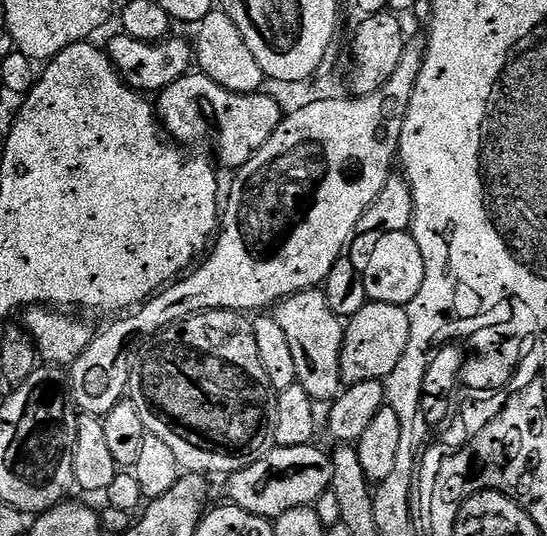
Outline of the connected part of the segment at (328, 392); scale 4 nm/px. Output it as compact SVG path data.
M309 290L288 296L275 305L274 315L278 326L282 326L282 331L286 334L286 342L290 342L290 351L294 354L296 383L304 387L313 401L335 400L342 391L340 355L346 324L341 317L334 314L334 310L330 310L327 295L320 290Z

